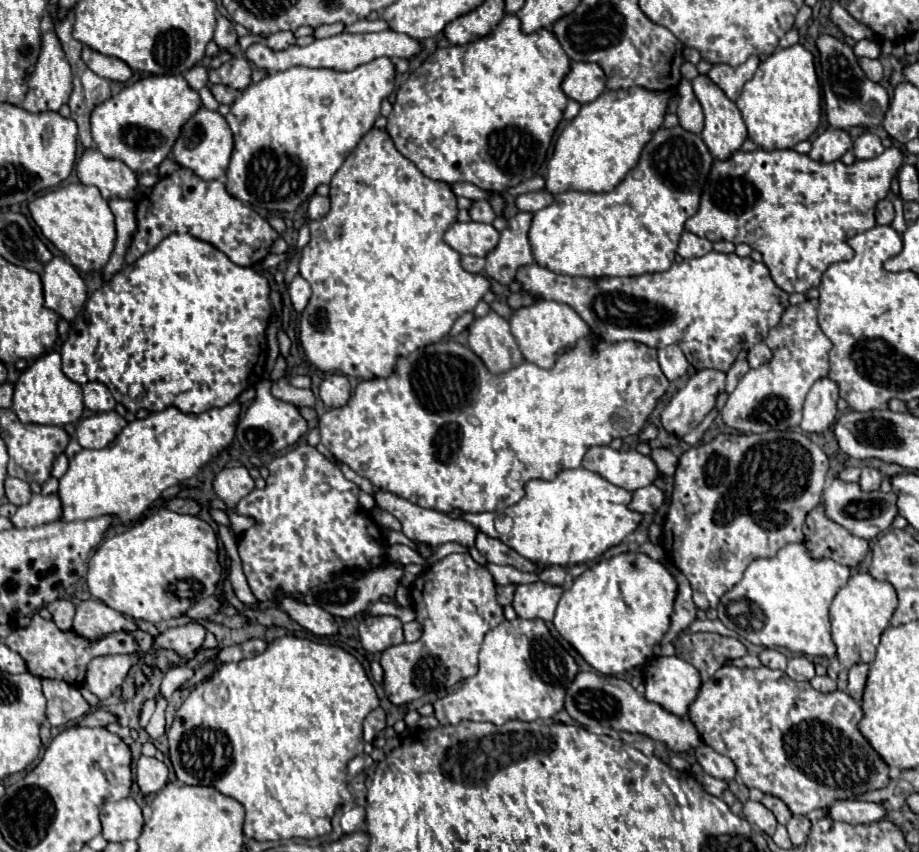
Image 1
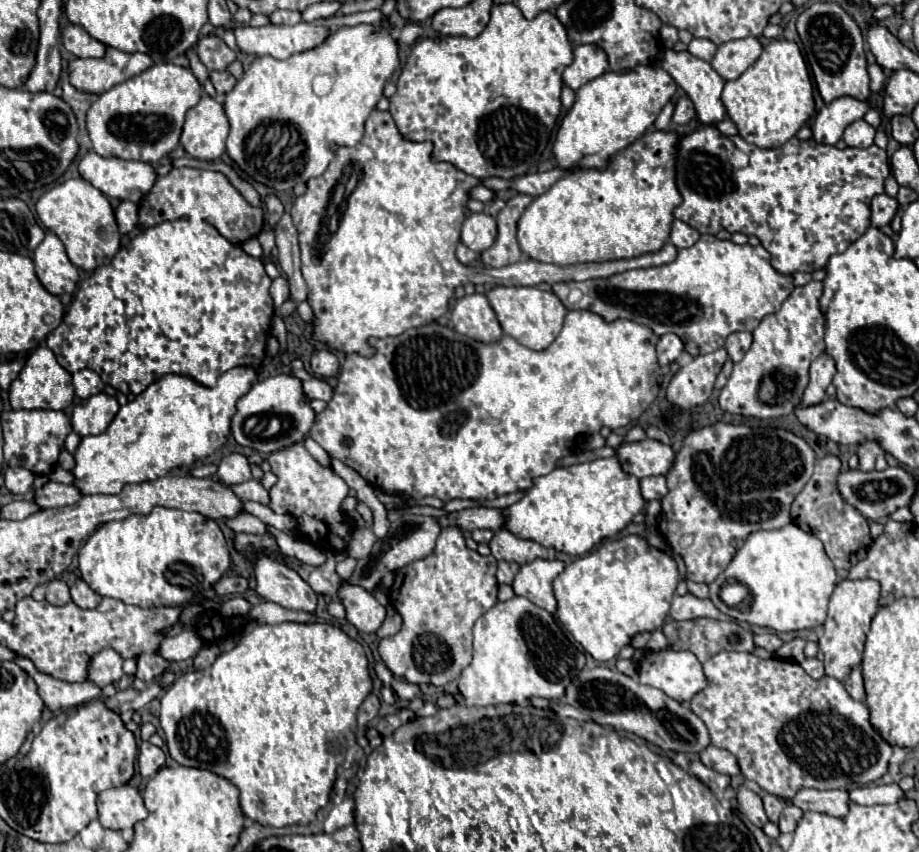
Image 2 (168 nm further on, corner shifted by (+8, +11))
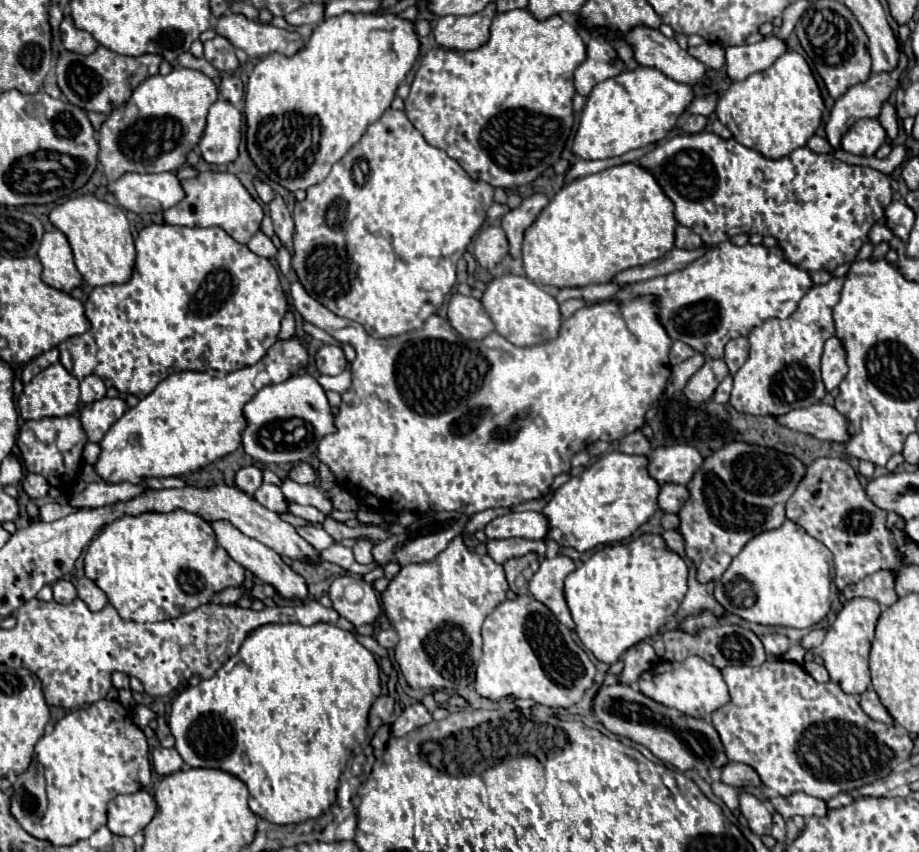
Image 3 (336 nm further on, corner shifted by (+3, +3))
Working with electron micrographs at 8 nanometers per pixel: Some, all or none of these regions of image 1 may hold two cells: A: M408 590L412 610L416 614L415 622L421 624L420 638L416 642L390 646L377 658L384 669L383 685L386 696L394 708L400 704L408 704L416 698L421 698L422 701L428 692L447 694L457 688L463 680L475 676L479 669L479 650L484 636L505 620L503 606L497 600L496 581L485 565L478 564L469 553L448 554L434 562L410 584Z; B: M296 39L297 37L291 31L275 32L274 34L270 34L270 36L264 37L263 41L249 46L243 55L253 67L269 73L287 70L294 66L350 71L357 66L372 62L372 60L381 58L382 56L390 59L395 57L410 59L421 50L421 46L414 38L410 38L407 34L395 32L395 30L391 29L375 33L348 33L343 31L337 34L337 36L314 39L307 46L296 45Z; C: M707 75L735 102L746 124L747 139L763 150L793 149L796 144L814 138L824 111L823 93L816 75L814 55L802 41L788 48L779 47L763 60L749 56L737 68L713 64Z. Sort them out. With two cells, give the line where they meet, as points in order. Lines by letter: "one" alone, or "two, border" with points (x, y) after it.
A: one
B: two, border (264, 40), (275, 50), (284, 49), (288, 45), (295, 45)
C: two, border (762, 60), (757, 65), (753, 76), (741, 89), (735, 103)

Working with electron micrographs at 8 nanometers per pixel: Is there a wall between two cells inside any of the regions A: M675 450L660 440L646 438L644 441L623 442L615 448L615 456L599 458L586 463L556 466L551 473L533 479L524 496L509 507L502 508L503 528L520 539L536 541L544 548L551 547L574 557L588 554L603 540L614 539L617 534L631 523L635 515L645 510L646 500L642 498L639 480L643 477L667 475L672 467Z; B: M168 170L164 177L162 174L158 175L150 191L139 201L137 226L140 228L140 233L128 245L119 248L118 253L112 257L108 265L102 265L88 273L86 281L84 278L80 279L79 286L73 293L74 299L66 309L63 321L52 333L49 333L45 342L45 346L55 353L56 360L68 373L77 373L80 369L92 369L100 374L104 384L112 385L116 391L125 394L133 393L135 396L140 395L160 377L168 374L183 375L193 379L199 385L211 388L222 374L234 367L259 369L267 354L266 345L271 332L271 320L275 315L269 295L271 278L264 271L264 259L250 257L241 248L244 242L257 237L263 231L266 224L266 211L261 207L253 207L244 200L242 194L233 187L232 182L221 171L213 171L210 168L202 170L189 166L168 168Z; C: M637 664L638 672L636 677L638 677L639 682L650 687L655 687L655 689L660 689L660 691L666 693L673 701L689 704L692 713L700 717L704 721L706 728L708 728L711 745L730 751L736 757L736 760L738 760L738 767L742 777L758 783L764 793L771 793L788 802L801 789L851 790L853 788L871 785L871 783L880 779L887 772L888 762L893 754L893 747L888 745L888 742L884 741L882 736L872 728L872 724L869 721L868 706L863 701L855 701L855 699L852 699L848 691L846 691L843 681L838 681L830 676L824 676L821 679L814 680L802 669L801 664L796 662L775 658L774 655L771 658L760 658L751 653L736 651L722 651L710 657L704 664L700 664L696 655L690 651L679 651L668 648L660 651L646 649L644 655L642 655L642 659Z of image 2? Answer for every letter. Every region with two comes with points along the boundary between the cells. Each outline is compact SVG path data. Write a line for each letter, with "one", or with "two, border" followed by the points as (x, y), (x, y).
A: two, border (615, 456), (619, 466), (638, 480)
B: two, border (140, 230), (164, 220), (179, 217), (198, 218), (206, 220), (227, 240), (240, 246)
C: two, border (703, 664), (702, 671), (706, 678), (706, 684), (688, 701), (689, 703)

